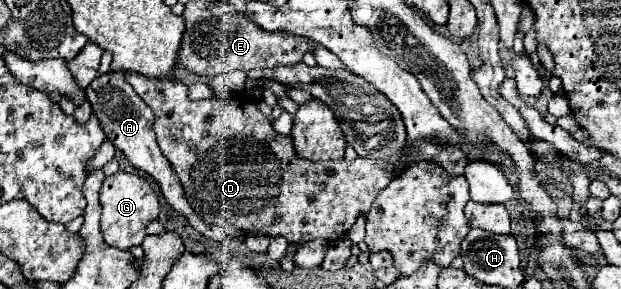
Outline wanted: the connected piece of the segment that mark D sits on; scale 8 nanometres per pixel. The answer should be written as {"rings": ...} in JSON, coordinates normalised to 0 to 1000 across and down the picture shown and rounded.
{"rings":[[[203,249],[206,291],[219,311],[219,325],[245,374],[248,388],[248,457],[254,471],[254,498],[277,588],[293,630],[303,706],[316,740],[335,775],[361,775],[367,761],[377,789],[393,810],[432,810],[432,817],[457,817],[470,844],[486,844],[502,824],[541,830],[554,817],[576,747],[589,740],[599,720],[599,699],[625,644],[625,630],[641,609],[647,588],[634,588],[628,574],[605,574],[599,547],[573,554],[528,554],[528,561],[502,561],[496,547],[483,547],[477,512],[470,505],[467,471],[451,471],[432,401],[422,394],[415,353],[406,339],[380,346],[306,346],[303,298],[293,284],[248,277],[219,249]]]}

